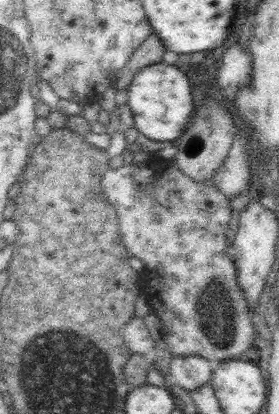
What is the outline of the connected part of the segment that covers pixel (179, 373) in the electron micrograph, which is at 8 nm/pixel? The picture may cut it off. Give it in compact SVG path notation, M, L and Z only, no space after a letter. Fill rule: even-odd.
M202 355L173 356L170 361L170 382L190 392L209 383L214 366Z

